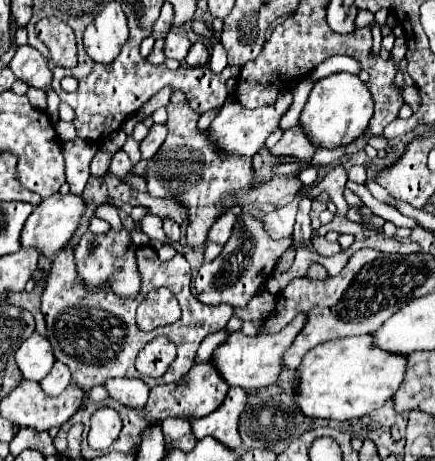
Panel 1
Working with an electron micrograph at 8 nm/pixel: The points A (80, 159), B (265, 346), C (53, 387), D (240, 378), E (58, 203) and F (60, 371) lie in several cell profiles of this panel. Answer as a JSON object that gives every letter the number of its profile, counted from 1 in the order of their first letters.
{"A":1,"B":2,"C":3,"D":2,"E":4,"F":3}

